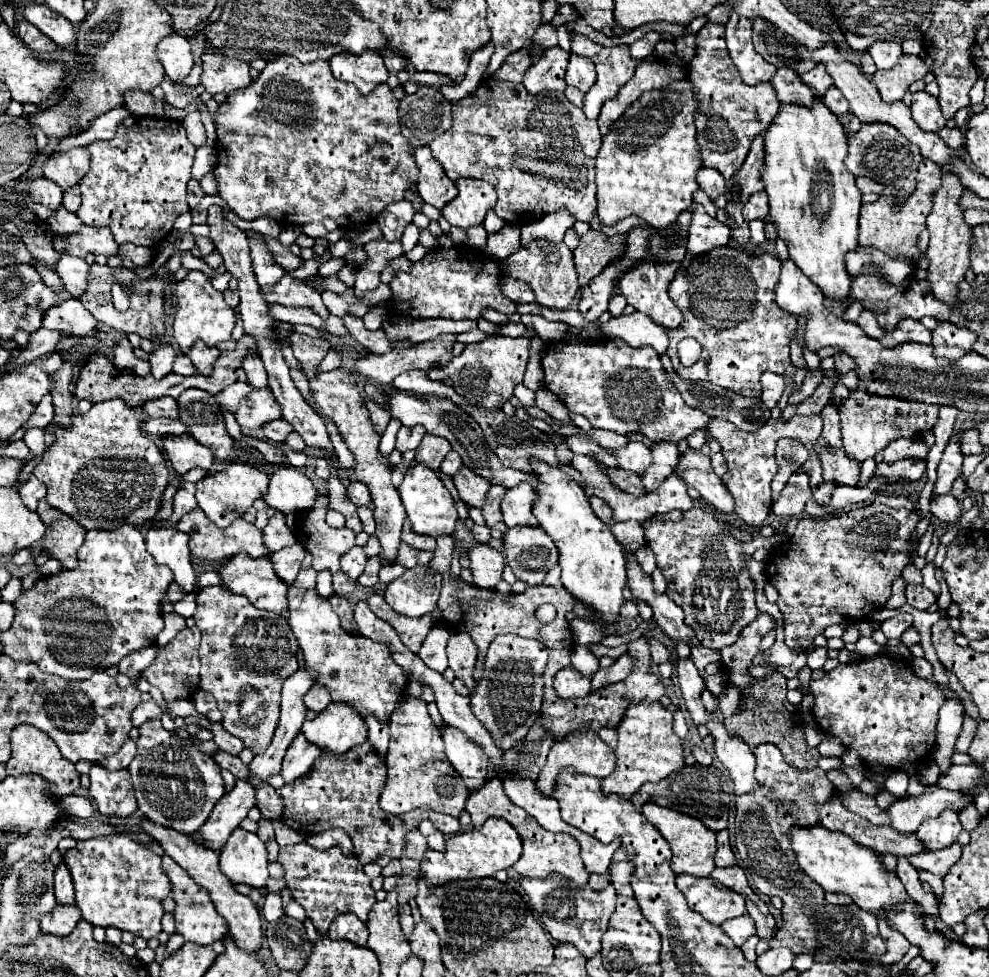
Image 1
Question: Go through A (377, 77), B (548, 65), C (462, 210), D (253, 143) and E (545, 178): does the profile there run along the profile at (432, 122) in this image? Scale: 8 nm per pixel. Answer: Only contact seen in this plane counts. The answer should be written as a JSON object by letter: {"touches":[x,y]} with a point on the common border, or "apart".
{"A":"apart","B":"apart","C":"apart","D":{"touches":[400,129]},"E":{"touches":[447,128]}}

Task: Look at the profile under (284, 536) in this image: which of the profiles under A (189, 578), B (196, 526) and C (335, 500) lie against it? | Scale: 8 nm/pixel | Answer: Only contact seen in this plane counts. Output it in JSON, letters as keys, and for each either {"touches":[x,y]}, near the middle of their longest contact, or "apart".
{"A":"apart","B":{"touches":[264,542]},"C":"apart"}

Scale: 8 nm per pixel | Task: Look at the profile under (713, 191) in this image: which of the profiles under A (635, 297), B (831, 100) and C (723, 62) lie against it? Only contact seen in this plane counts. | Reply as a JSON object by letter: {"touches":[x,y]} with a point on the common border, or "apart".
{"A":"apart","B":"apart","C":{"touches":[716,170]}}

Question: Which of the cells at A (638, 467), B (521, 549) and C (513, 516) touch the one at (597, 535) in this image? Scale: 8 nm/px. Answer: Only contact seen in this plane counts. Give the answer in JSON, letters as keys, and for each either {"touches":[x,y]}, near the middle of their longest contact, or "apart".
{"A":"apart","B":{"touches":[552,541]},"C":{"touches":[531,508]}}

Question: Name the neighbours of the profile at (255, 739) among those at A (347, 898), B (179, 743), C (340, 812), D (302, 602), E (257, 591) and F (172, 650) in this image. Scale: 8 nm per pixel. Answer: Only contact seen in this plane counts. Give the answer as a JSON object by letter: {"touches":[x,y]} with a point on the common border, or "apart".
{"A":"apart","B":"apart","C":"apart","D":{"touches":[292,631]},"E":{"touches":[250,601]},"F":{"touches":[198,654]}}

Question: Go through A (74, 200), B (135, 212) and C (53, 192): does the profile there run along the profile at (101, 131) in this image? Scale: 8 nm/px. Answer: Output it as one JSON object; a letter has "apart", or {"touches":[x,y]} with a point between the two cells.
{"A":"apart","B":{"touches":[106,139]},"C":"apart"}

